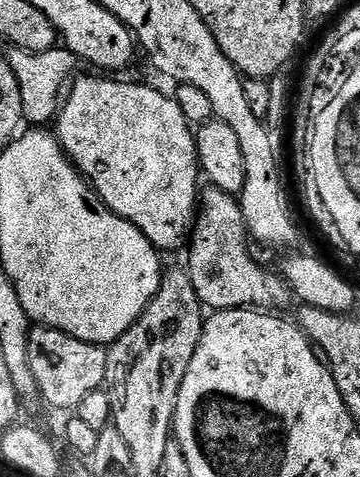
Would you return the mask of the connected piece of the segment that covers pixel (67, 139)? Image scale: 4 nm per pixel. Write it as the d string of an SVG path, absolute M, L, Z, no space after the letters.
M78 76L72 82L55 118L57 142L111 212L139 227L139 231L143 231L145 238L158 251L177 249L181 240L184 242L190 236L195 206L199 201L199 166L194 130L183 111L179 111L179 103L170 94L168 97L149 85L128 85L125 81L117 81L121 79L93 76L97 77Z

